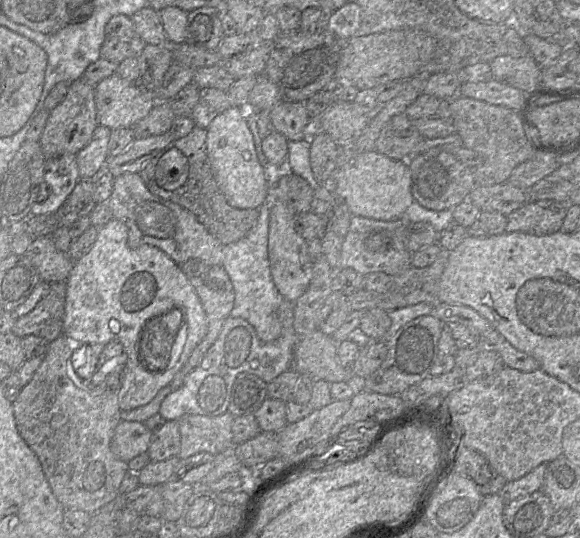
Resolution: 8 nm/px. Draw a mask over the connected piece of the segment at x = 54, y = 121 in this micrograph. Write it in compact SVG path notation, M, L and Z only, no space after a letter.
M84 78L71 82L63 101L50 111L50 115L39 140L46 160L64 154L76 155L88 145L98 125L97 108L95 104L95 85L87 82Z

